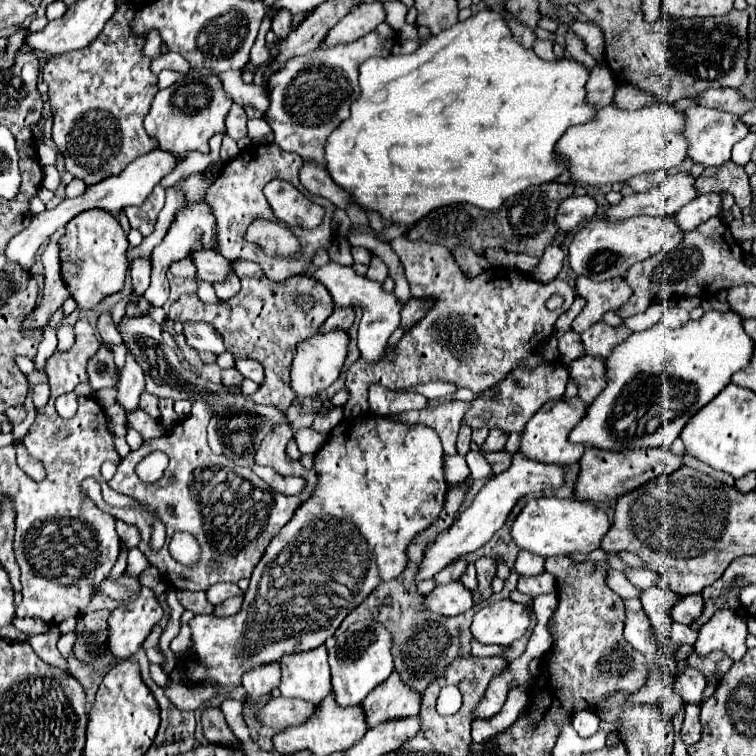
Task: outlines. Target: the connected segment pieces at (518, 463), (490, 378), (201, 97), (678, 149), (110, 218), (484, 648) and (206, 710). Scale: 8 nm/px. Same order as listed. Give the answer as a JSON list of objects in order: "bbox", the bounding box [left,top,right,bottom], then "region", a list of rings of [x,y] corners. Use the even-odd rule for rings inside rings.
[{"bbox":[418,452,568,580],"region":[[[516,452],[512,458],[512,466],[498,474],[492,476],[484,488],[476,494],[474,502],[470,504],[470,508],[466,508],[458,520],[444,530],[434,544],[428,546],[424,560],[420,562],[420,572],[418,572],[418,580],[426,580],[432,578],[436,572],[440,572],[446,564],[454,562],[458,556],[468,554],[476,548],[480,548],[482,544],[486,544],[492,534],[496,530],[500,530],[508,518],[508,514],[512,512],[512,508],[516,506],[516,502],[526,496],[526,494],[536,494],[548,488],[560,488],[566,482],[566,474],[568,474],[568,466],[560,466],[560,464],[538,464],[534,460],[526,460],[526,456],[522,456],[522,452]]]},{"bbox":[344,236,576,418],"region":[[[402,236],[392,240],[390,246],[402,260],[410,292],[414,296],[434,296],[436,306],[394,346],[396,356],[392,362],[388,362],[384,354],[378,364],[366,364],[366,360],[358,358],[348,368],[346,388],[350,400],[344,404],[346,418],[368,412],[366,392],[370,384],[404,390],[432,380],[446,380],[460,388],[466,386],[474,394],[496,386],[498,380],[508,376],[518,360],[538,350],[552,334],[558,316],[572,306],[576,296],[566,282],[534,282],[516,268],[488,268],[484,274],[468,278],[454,262],[454,256],[440,244],[428,244],[424,240],[412,242]],[[552,294],[564,296],[564,304],[558,310],[546,308],[546,300]]]},{"bbox":[144,74,232,158],"region":[[[186,74],[176,84],[160,90],[154,96],[152,108],[144,118],[146,132],[158,140],[158,148],[184,158],[186,152],[198,150],[208,154],[208,140],[216,132],[224,132],[224,120],[232,106],[232,100],[224,96],[222,82],[216,76]]]},{"bbox":[558,102,688,186],"region":[[[612,102],[602,108],[592,122],[568,128],[558,140],[558,152],[568,156],[572,180],[594,186],[626,182],[642,172],[680,166],[688,156],[688,140],[682,134],[684,128],[686,114],[668,102],[648,104],[638,110],[624,110]]]},{"bbox":[60,208,130,308],"region":[[[94,208],[94,212],[74,216],[74,220],[66,224],[66,236],[62,238],[60,248],[64,282],[80,308],[94,308],[104,296],[122,290],[130,268],[126,258],[128,238],[114,214],[98,212],[98,208]]]},{"bbox":[471,638,506,657],"region":[[[472,638],[471,640],[471,654],[477,657],[491,657],[500,655],[506,646],[499,645],[483,645]]]},{"bbox":[202,706,238,746],"region":[[[204,706],[202,708],[202,730],[204,730],[204,736],[208,742],[230,744],[230,746],[238,744],[236,736],[232,734],[230,726],[224,720],[224,714],[216,706]]]}]

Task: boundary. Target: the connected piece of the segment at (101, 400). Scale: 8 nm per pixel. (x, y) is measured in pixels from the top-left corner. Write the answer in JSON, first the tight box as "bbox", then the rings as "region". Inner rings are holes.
{"bbox":[95,388,117,408],"region":[[[106,388],[95,393],[95,399],[102,408],[108,408],[116,403],[117,388]]]}

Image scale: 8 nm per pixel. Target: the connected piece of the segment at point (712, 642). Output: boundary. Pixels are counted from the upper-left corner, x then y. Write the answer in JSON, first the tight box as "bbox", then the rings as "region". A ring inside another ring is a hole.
{"bbox":[694,610,746,662],"region":[[[718,610],[700,628],[700,636],[694,644],[698,656],[708,656],[714,650],[722,650],[734,662],[746,654],[746,622],[734,610]]]}

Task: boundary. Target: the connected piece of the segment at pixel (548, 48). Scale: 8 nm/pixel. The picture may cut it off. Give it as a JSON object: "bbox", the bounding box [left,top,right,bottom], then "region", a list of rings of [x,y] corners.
{"bbox":[534,38,554,58],"region":[[[536,38],[536,40],[534,40],[534,52],[536,52],[538,56],[542,56],[542,58],[554,58],[554,54],[552,54],[552,44],[550,44],[548,40]]]}

